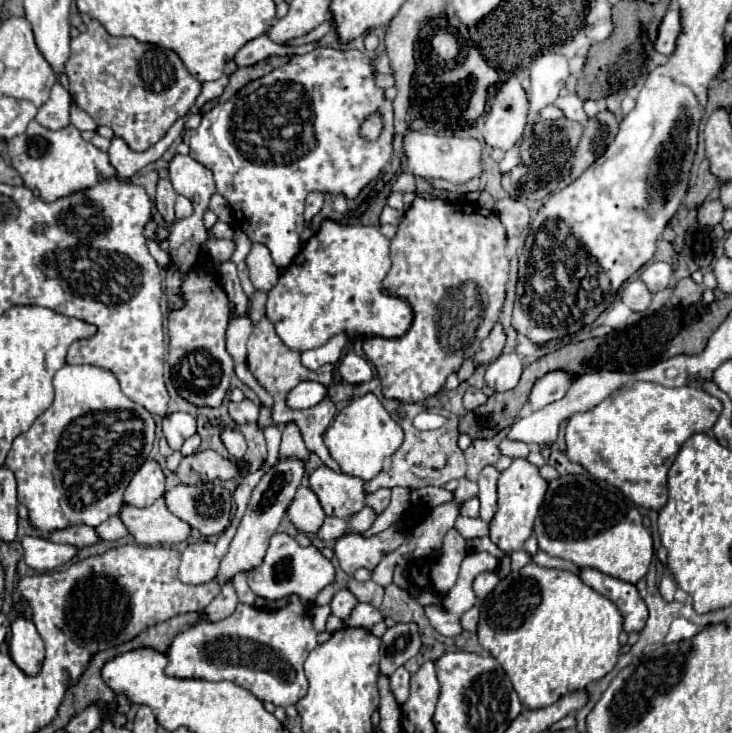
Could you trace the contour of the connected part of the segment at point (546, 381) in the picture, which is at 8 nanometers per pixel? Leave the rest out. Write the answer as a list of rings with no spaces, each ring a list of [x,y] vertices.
[[[563,370],[549,372],[549,374],[541,376],[535,382],[535,386],[531,390],[531,396],[529,396],[531,410],[541,410],[541,408],[545,408],[551,402],[561,400],[567,394],[571,384],[573,384],[573,378],[567,372],[563,372]]]

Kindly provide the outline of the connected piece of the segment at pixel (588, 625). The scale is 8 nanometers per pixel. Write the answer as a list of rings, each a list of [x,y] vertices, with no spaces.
[[[529,562],[521,570],[505,576],[495,586],[495,590],[481,600],[477,638],[479,644],[501,662],[521,704],[535,710],[551,706],[561,696],[573,690],[583,690],[593,680],[599,680],[607,672],[611,672],[617,664],[621,650],[621,624],[623,618],[617,606],[587,584],[583,584],[579,576],[567,570],[543,568],[535,562]]]

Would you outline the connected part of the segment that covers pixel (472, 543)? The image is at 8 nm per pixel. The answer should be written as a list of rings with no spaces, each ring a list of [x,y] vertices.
[[[483,536],[483,538],[471,538],[467,540],[467,550],[477,550],[477,552],[489,552],[497,558],[503,558],[503,552],[489,540],[489,536]]]

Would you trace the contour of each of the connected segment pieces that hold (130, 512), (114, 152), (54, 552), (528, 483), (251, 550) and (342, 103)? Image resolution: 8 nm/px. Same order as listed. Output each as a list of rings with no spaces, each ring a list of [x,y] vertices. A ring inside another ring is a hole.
[[[159,498],[149,508],[123,506],[119,516],[123,518],[127,530],[143,546],[179,544],[179,542],[185,542],[191,534],[191,526],[187,522],[179,520],[165,506],[163,498]]]
[[[187,118],[177,120],[177,122],[171,126],[171,130],[165,134],[165,138],[159,140],[155,146],[151,146],[151,148],[145,150],[145,152],[133,152],[133,150],[127,148],[127,144],[125,144],[121,138],[113,138],[107,156],[109,156],[111,164],[113,164],[113,168],[117,170],[117,176],[119,176],[119,178],[131,178],[131,176],[137,174],[141,168],[145,168],[145,166],[153,164],[155,160],[159,160],[159,158],[163,156],[163,152],[173,144],[173,140],[181,136],[181,132],[183,132],[183,122],[185,122],[185,120],[187,120]]]
[[[25,536],[23,544],[23,560],[33,570],[55,570],[75,558],[77,548],[69,544],[55,544],[51,540],[43,540],[37,536]]]
[[[513,458],[511,466],[501,472],[499,484],[499,510],[495,518],[491,520],[491,540],[503,550],[503,552],[515,552],[523,548],[523,542],[533,532],[533,520],[539,514],[539,506],[543,502],[543,496],[547,492],[547,482],[541,478],[539,468],[533,466],[527,458]]]
[[[281,458],[279,464],[275,468],[269,468],[263,478],[259,480],[259,484],[255,486],[251,500],[247,504],[247,510],[237,526],[237,532],[229,544],[229,550],[225,554],[225,558],[221,560],[219,572],[217,572],[217,582],[219,586],[223,586],[225,582],[231,582],[235,574],[239,572],[249,572],[253,568],[257,568],[265,556],[265,550],[269,546],[269,538],[275,534],[281,518],[285,516],[287,506],[291,504],[297,486],[301,484],[301,476],[305,470],[305,462],[297,460],[297,458]]]
[[[315,48],[303,56],[291,56],[285,66],[249,82],[231,100],[203,114],[195,130],[183,132],[189,156],[213,172],[217,192],[229,202],[237,226],[251,242],[265,244],[279,268],[289,266],[299,254],[299,240],[305,228],[305,196],[319,190],[357,198],[385,164],[389,164],[393,156],[391,138],[393,108],[391,102],[383,98],[383,90],[373,82],[371,60],[359,50],[333,48]],[[373,110],[381,110],[383,134],[379,140],[369,142],[361,138],[361,122],[373,114]]]

